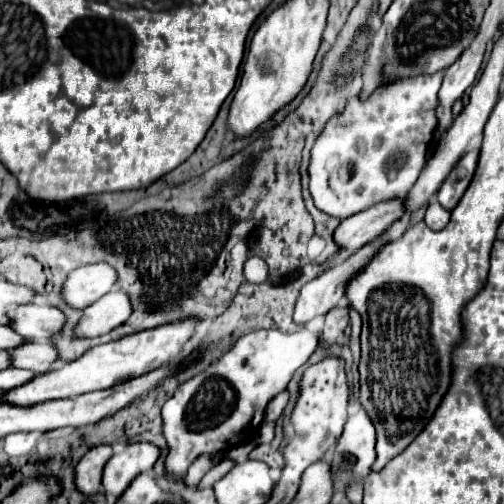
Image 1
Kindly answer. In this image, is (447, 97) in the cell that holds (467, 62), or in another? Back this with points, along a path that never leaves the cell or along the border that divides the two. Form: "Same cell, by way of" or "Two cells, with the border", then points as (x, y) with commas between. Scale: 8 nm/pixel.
Same cell, by way of (457, 79)

